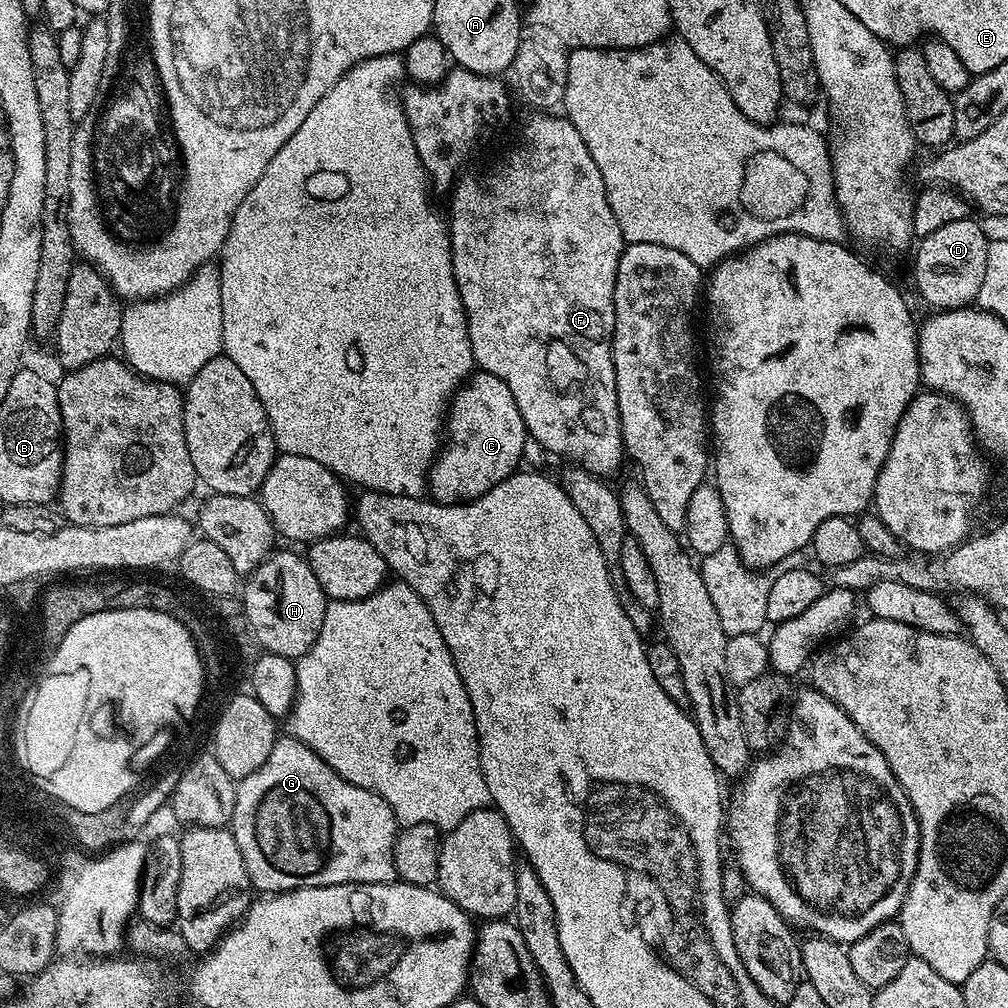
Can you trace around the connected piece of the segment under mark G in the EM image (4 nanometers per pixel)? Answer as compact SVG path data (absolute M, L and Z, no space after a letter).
M287 734L277 739L270 758L257 772L237 783L230 831L242 850L252 887L260 894L335 884L391 884L397 879L394 842L398 825L392 807L378 794L346 782L310 746Z

